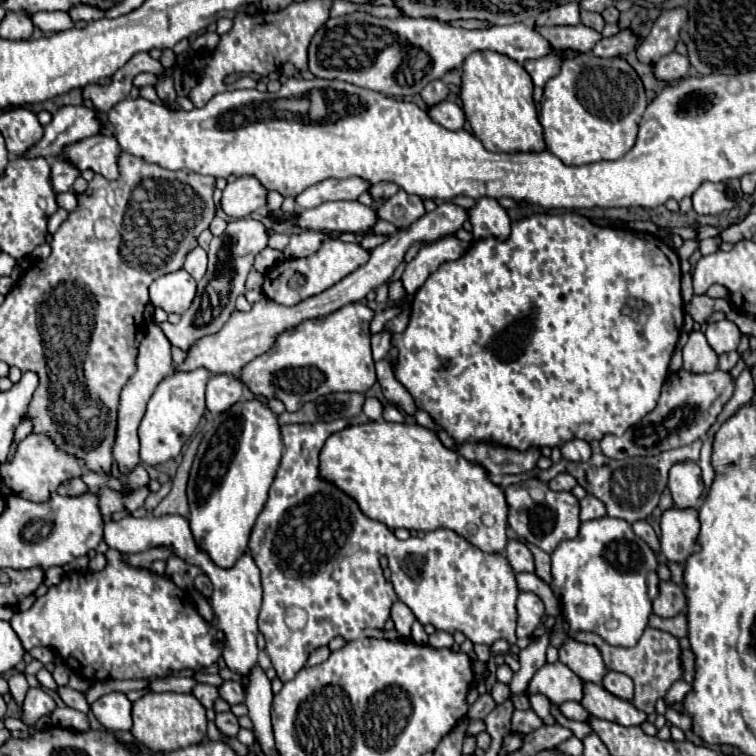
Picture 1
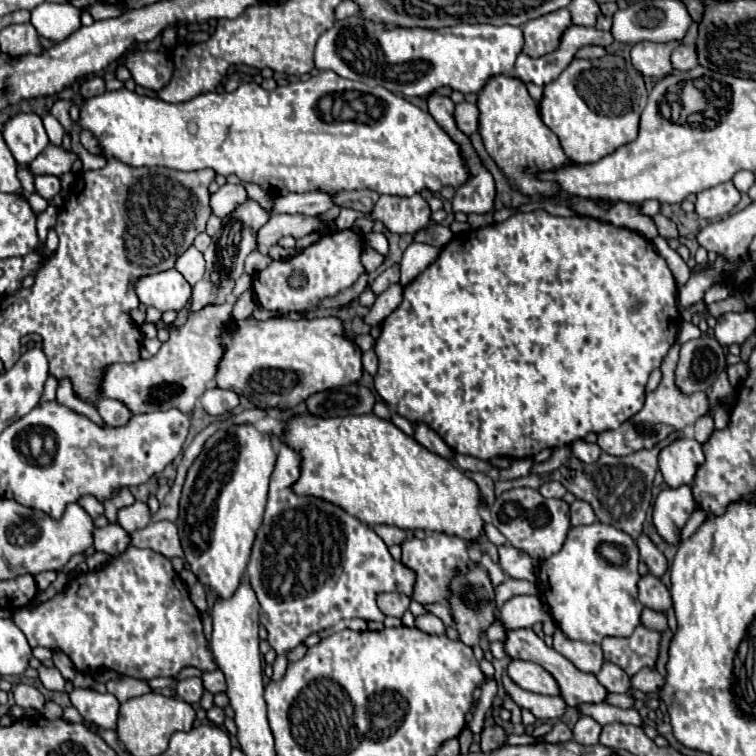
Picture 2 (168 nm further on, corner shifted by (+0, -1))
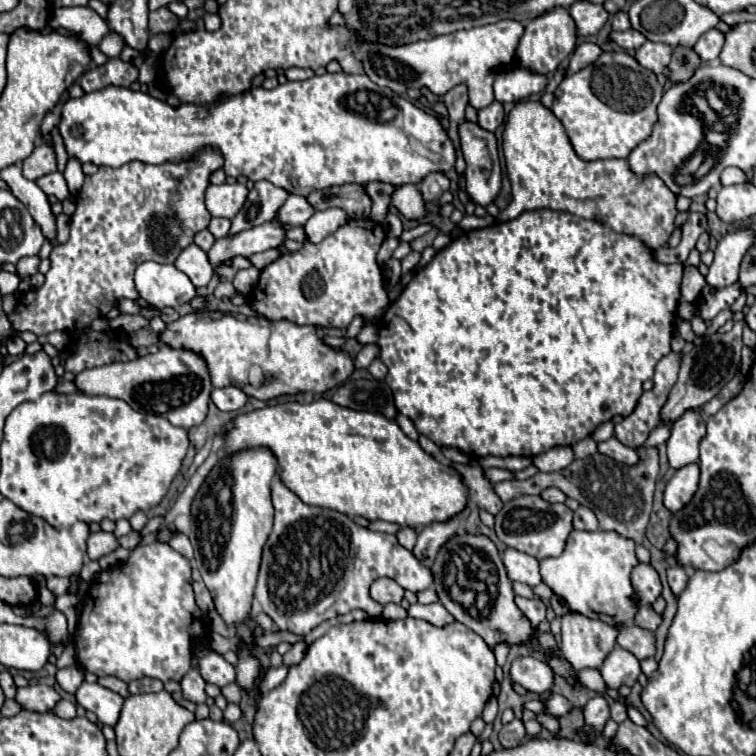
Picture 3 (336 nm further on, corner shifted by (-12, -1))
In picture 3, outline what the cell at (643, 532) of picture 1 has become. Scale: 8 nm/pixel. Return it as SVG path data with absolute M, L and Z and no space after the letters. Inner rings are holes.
M682 565L668 567L666 575L668 575L668 585L672 587L672 591L674 591L676 595L678 595L678 593L686 587L686 583L688 583L688 575L686 575L686 571L684 571Z

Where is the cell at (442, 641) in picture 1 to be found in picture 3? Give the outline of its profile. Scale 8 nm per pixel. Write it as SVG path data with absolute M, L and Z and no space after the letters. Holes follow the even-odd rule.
M432 603L432 605L410 605L408 609L408 615L414 617L414 619L424 619L436 627L444 627L444 625L450 625L454 621L454 617L444 609L442 603Z

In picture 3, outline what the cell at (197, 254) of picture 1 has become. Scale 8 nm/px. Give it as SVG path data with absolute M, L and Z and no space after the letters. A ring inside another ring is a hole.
M196 245L186 247L180 257L174 263L182 273L186 273L190 277L190 281L194 283L194 287L206 287L210 283L210 279L214 277L214 265L210 263L206 251L202 251Z

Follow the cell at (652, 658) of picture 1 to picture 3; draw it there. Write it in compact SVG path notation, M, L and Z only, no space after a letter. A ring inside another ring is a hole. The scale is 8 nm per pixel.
M634 623L620 627L616 643L622 649L630 651L638 661L644 661L644 659L656 655L656 639L654 639L654 633L648 631L648 629L642 629L642 627L634 625Z

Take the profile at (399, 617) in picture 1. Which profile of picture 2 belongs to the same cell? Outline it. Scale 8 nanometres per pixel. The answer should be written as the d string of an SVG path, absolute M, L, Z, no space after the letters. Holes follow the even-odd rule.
M380 593L380 595L376 595L376 603L384 615L402 617L402 613L410 605L410 599L402 593Z

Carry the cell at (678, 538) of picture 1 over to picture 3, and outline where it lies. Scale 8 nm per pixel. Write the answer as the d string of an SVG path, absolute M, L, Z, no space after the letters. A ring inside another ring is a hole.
M696 463L682 467L680 471L674 473L674 477L668 481L666 491L664 491L664 507L670 513L680 511L692 501L698 489L698 477L700 477L700 469Z

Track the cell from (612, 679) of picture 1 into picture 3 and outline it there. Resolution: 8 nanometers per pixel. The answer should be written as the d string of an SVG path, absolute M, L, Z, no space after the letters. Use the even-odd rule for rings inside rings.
M618 645L608 655L608 659L604 659L604 663L600 667L600 675L604 677L604 681L610 689L620 689L622 685L632 687L638 681L640 673L642 673L640 661Z

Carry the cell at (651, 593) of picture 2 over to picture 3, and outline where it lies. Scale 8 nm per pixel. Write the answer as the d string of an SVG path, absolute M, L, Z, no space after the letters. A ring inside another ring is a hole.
M640 563L638 567L634 567L632 585L636 587L636 595L642 605L646 605L646 603L652 605L662 595L662 581L652 565Z

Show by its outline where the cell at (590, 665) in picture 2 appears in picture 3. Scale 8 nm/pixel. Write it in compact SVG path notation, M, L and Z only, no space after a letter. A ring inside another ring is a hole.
M566 613L562 615L560 651L576 669L600 669L616 645L616 635L618 631L614 627L598 619Z

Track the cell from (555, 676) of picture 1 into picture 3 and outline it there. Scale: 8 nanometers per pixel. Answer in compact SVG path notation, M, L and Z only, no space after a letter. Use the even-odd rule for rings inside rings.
M532 655L518 657L512 663L510 677L514 683L522 685L532 693L548 693L552 691L552 685L554 685L554 671L544 661Z

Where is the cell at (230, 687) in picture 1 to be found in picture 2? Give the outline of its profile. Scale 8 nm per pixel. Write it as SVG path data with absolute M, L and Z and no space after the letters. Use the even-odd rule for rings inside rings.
M220 669L216 671L204 671L202 673L202 683L204 683L204 689L208 689L210 693L220 693L226 689L226 681L224 681L224 675Z

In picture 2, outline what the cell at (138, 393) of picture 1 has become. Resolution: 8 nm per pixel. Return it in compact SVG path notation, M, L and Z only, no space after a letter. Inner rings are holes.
M96 399L96 411L108 425L124 425L130 419L130 411L114 399Z

